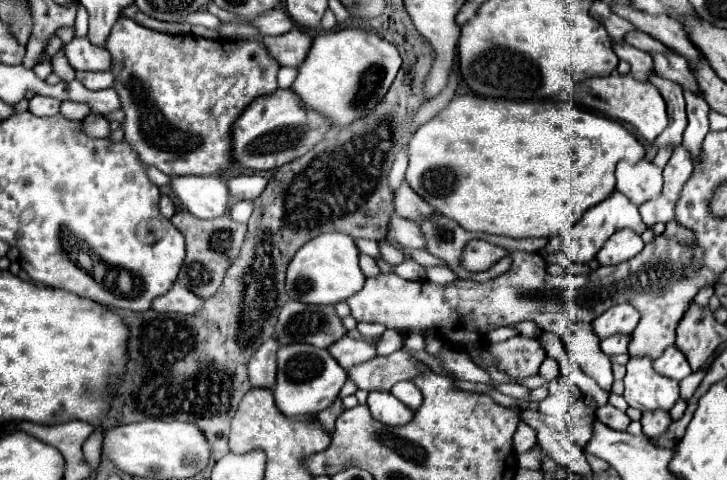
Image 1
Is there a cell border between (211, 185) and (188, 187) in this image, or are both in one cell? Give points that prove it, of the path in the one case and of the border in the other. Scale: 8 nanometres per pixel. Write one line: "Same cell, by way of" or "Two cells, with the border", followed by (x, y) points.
Same cell, by way of (200, 192)

